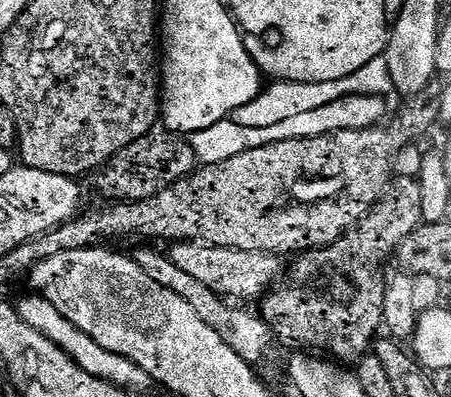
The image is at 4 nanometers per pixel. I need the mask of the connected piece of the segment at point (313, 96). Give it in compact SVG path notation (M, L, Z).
M386 56L373 59L361 67L361 71L353 71L353 75L345 75L345 79L326 80L325 83L305 84L298 81L276 81L277 83L260 90L260 93L243 107L231 113L230 120L241 127L275 127L286 120L293 119L305 112L317 111L320 107L329 106L339 99L351 96L375 96L386 98L393 86L389 75L389 63Z

